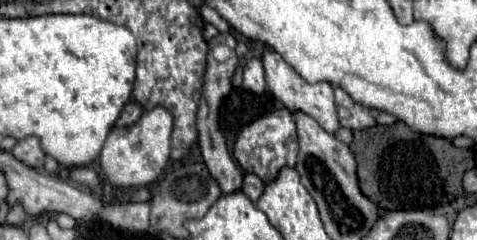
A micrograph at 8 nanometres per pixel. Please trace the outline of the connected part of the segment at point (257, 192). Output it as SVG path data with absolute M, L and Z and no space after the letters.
M245 174L243 178L243 192L247 194L247 198L255 204L257 198L263 194L263 188L265 188L265 182L261 178L257 178L255 174Z

